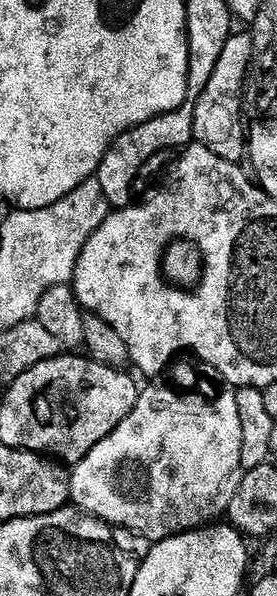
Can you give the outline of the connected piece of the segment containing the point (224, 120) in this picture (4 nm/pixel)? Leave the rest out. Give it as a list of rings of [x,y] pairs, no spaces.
[[[236,31],[229,42],[225,42],[225,50],[221,50],[221,58],[213,69],[213,75],[205,85],[205,90],[201,90],[201,98],[194,100],[194,139],[213,150],[217,158],[225,158],[234,164],[239,164],[247,156],[249,136],[245,128],[243,132],[243,104],[245,105],[245,85],[251,72],[252,54],[253,42],[250,35],[246,31]]]

